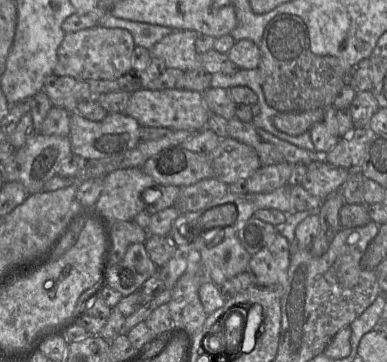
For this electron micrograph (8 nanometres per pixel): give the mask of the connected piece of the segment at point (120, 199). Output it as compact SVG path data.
M125 168L111 172L104 177L103 190L95 204L96 213L111 225L116 221L133 221L139 212L145 210L145 191L156 188L158 185L141 168Z

